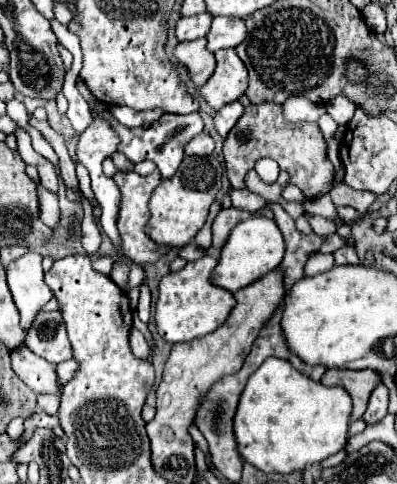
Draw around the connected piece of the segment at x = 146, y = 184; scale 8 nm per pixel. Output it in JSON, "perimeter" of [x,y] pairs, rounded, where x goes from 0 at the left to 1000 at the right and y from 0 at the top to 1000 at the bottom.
{"perimeter":[[[297,353],[287,362],[292,382],[302,386],[307,415],[302,415],[302,440],[297,440],[297,477],[307,486],[307,519],[343,543],[393,543],[403,531],[423,523],[418,506],[398,506],[393,498],[378,498],[378,486],[368,481],[368,465],[378,457],[378,432],[373,432],[373,407],[388,395],[388,386],[403,378],[403,357],[388,353],[368,366],[348,357],[307,357]]]}

